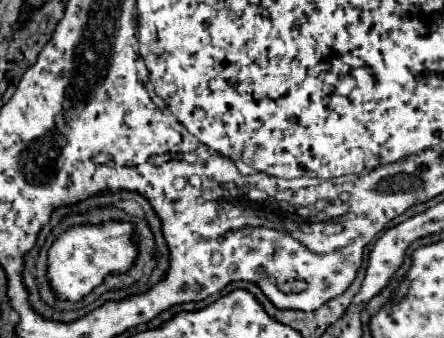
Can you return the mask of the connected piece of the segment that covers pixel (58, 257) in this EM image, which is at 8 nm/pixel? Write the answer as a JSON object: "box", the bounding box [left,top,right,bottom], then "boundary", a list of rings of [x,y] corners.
{"box":[47,221,139,303],"boundary":[[[101,221],[97,225],[79,225],[63,231],[47,253],[47,277],[55,297],[75,303],[101,285],[105,277],[127,273],[139,255],[133,231],[135,225],[127,221]]]}

